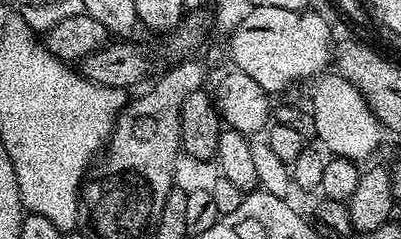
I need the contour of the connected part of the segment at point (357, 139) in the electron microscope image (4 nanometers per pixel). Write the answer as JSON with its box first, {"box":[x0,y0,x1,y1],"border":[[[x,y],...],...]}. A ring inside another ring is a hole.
{"box":[308,70,383,162],"border":[[[329,70],[316,77],[308,85],[311,111],[315,120],[315,130],[320,142],[330,148],[333,156],[342,156],[354,162],[362,162],[377,152],[381,144],[383,129],[369,103],[347,82],[347,78],[338,76],[336,71]]]}

